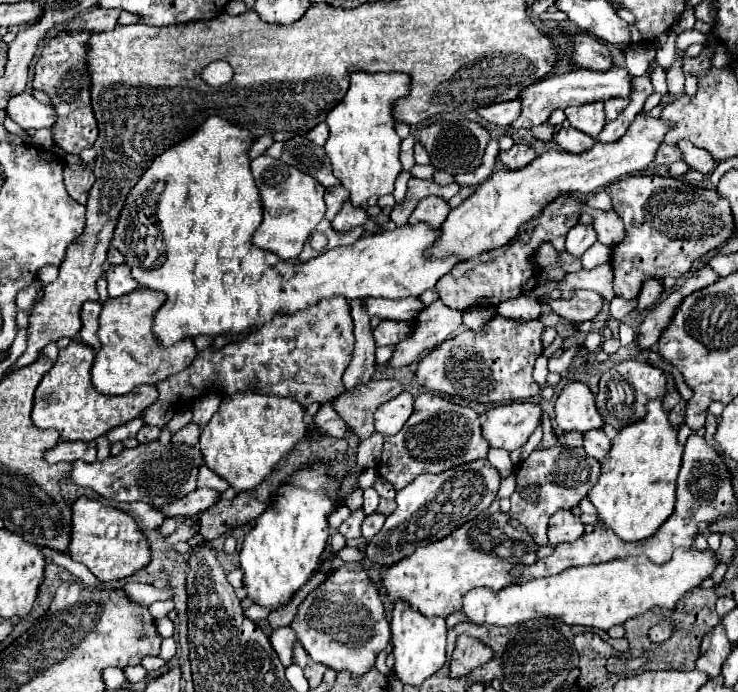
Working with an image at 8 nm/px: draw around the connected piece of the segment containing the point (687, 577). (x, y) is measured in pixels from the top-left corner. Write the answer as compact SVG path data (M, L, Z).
M678 548L666 564L654 564L646 560L646 556L630 556L594 566L568 568L556 576L532 578L496 592L488 588L474 588L466 594L466 598L462 598L460 612L474 624L514 626L526 620L556 618L566 624L610 630L612 626L624 624L650 608L674 608L686 592L698 588L716 568L718 556L712 548Z

